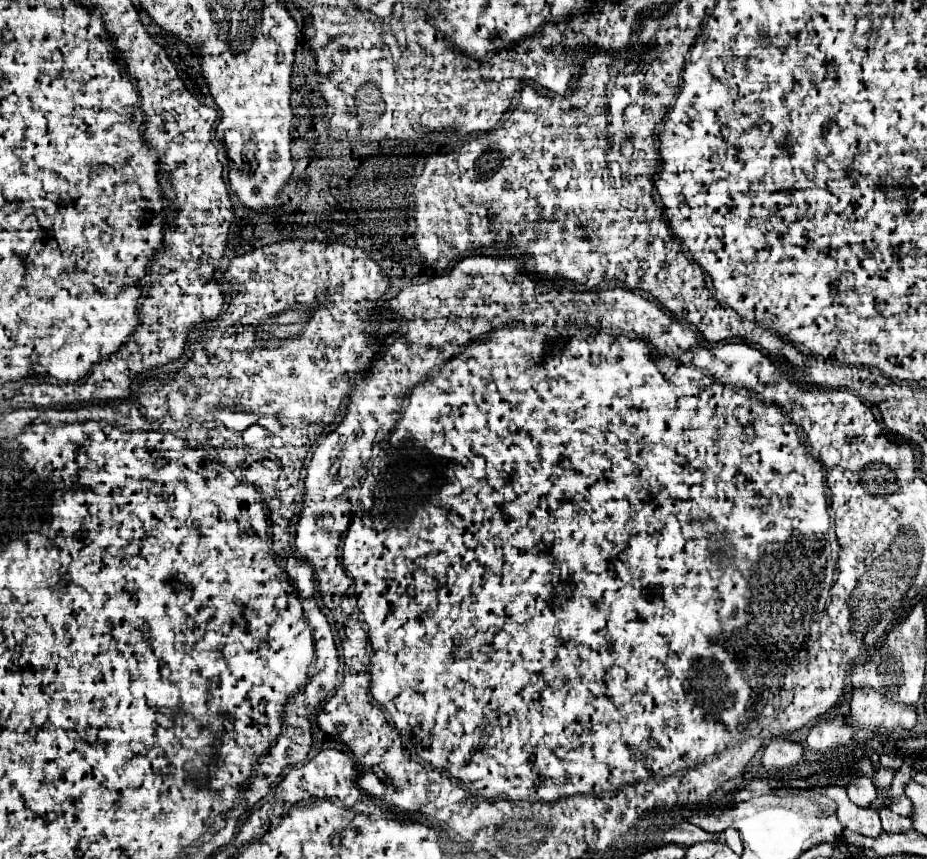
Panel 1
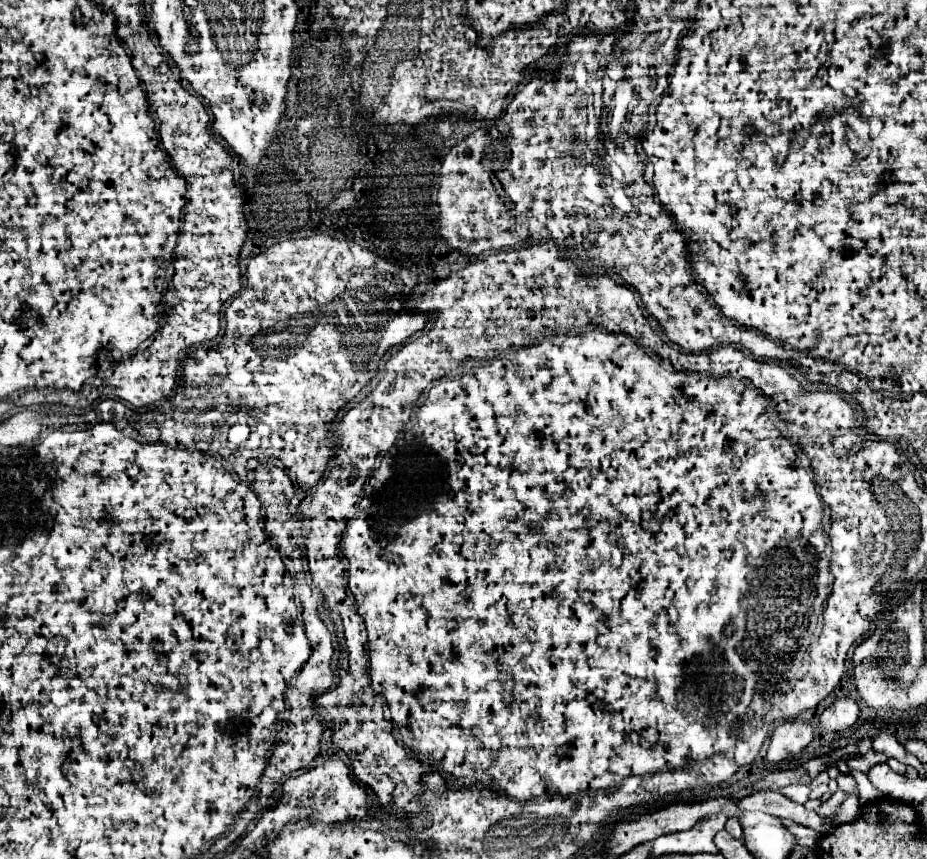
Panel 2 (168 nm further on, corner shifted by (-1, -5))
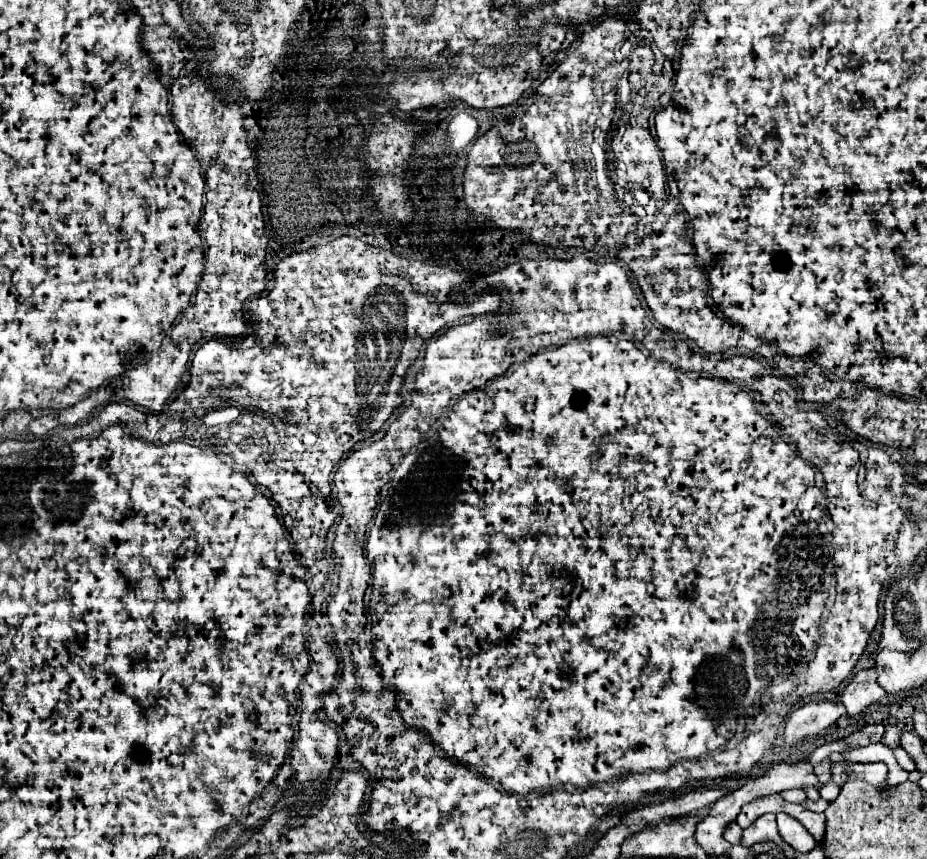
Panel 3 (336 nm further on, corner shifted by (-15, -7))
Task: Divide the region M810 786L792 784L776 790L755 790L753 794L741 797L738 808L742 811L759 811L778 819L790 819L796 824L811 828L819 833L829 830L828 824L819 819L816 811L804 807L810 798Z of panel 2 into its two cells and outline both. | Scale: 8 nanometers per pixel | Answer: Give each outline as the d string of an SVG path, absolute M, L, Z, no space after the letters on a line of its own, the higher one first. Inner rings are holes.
M802 783L784 786L783 788L780 788L779 791L786 796L786 798L789 798L789 800L793 800L793 802L802 805L809 800L811 793L810 786Z
M755 790L753 794L741 797L738 808L742 811L759 811L778 819L790 819L796 824L811 828L819 833L829 830L828 824L819 819L816 811L789 800L780 791Z

